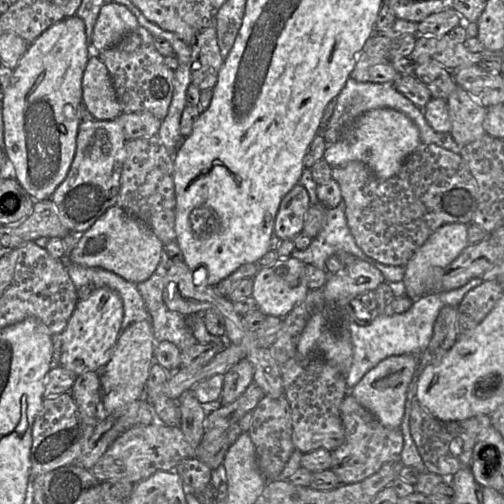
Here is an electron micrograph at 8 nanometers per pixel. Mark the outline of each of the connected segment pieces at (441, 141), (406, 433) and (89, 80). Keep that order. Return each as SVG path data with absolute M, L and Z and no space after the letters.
M349 77L336 98L334 113L328 125L335 125L340 120L345 111L347 111L347 122L349 122L361 113L379 108L391 108L407 115L418 127L422 143L436 144L437 146L440 146L451 152L458 154L460 153L461 148L455 142L452 135L449 132L441 133L434 131L425 119L423 110L413 104L403 94L401 94L392 83L361 83Z
M416 373L410 383L407 391L407 399L405 403L405 412L400 426L403 434L404 446L400 456L400 463L402 466L408 466L416 468L420 473L427 473L428 470L423 462L421 455L417 449L417 446L412 438L410 432L410 415L412 411L412 401L416 397L417 392L417 380L420 373Z
M92 54L82 77L82 103L96 120L113 120L122 113L111 76L97 54Z

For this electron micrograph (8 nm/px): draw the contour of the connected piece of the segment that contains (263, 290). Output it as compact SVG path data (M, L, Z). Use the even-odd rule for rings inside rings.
M289 256L258 270L251 296L262 313L283 318L304 301L309 291L305 265Z

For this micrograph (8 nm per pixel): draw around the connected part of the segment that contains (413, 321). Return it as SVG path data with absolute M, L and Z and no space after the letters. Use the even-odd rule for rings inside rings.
M476 277L458 289L424 295L415 300L411 308L403 313L392 315L376 313L368 325L358 325L352 320L347 320L347 328L353 343L353 362L346 378L349 390L359 383L368 371L388 357L412 354L419 358L420 364L420 355L431 341L434 324L441 309L446 306L458 307L464 296L484 281L482 277Z

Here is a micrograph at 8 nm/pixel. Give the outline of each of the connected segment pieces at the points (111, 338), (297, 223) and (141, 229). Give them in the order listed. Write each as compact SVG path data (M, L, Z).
M109 287L93 290L90 295L77 303L65 329L59 334L61 340L61 356L59 365L77 376L85 372L100 372L109 362L115 350L116 343L121 334L121 323L123 320L123 303L119 294Z
M297 183L280 203L273 234L281 240L293 240L303 230L305 214L310 204L307 190Z
M118 205L109 207L95 223L78 236L78 242L69 255L71 263L83 267L99 267L111 271L132 283L146 281L156 270L161 261L163 243L152 229Z

